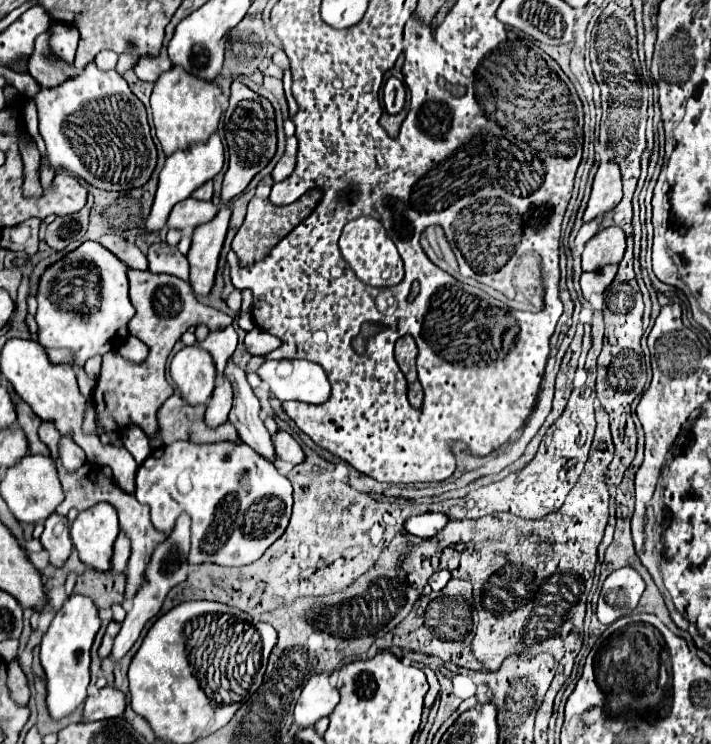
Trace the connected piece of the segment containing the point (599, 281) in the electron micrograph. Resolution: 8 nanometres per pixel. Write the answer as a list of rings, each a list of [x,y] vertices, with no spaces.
[[[606,265],[600,271],[594,273],[582,273],[580,277],[580,287],[584,293],[584,299],[590,299],[596,293],[604,293],[608,289],[608,285],[612,283],[612,279],[616,277],[616,265]]]

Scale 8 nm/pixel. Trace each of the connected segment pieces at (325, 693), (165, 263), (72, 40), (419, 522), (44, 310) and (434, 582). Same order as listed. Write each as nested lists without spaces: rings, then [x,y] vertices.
[[[328,673],[314,675],[306,687],[302,689],[302,695],[296,703],[294,711],[294,723],[302,727],[312,727],[322,717],[330,717],[332,709],[338,705],[338,691],[332,685],[332,679]]]
[[[154,243],[148,249],[148,271],[168,273],[188,281],[188,261],[186,257],[166,243]]]
[[[52,23],[48,29],[48,45],[54,57],[60,61],[66,61],[68,65],[74,65],[74,55],[78,47],[78,29],[66,23]]]
[[[426,513],[426,515],[410,517],[406,521],[406,531],[418,537],[434,537],[448,523],[450,519],[444,513]]]
[[[84,241],[78,249],[68,253],[65,259],[66,265],[78,263],[78,261],[90,261],[96,265],[98,275],[100,275],[100,305],[92,311],[80,310],[67,311],[58,307],[51,301],[53,282],[62,271],[64,265],[58,262],[49,266],[40,278],[36,301],[38,301],[38,311],[36,311],[36,323],[38,323],[38,341],[46,349],[68,349],[74,355],[76,365],[84,365],[90,357],[94,355],[106,355],[108,351],[114,351],[120,347],[120,343],[128,337],[128,323],[130,317],[134,317],[134,307],[128,297],[128,265],[120,261],[112,251],[104,249],[96,241]]]
[[[442,569],[442,571],[436,571],[432,577],[430,577],[430,587],[432,587],[432,591],[440,591],[448,581],[450,581],[450,571],[446,571],[446,569]]]

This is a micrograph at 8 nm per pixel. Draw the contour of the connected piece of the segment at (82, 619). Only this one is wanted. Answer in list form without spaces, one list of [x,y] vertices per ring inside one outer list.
[[[70,595],[42,637],[40,661],[46,671],[46,707],[54,721],[76,711],[86,699],[90,683],[90,647],[100,629],[96,605],[84,595]]]

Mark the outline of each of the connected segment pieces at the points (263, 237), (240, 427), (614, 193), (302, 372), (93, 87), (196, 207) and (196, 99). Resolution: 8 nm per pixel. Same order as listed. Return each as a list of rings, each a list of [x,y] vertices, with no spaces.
[[[258,185],[256,189],[256,195],[252,197],[250,205],[248,205],[248,213],[246,213],[246,219],[242,223],[242,227],[238,229],[234,241],[232,241],[232,249],[238,257],[238,263],[242,267],[246,265],[254,265],[256,261],[260,261],[262,257],[266,257],[270,253],[270,249],[274,249],[274,245],[280,243],[282,237],[286,237],[302,219],[306,219],[312,209],[318,205],[320,197],[322,197],[322,191],[318,189],[312,189],[308,193],[304,193],[298,201],[290,203],[290,205],[284,205],[284,207],[276,207],[270,203],[268,199],[270,195],[270,187],[268,185]]]
[[[228,359],[224,375],[234,389],[234,405],[228,421],[236,427],[244,443],[248,443],[256,453],[274,461],[272,439],[260,419],[260,403],[246,381],[246,373],[234,363],[234,359]]]
[[[614,161],[600,163],[598,173],[594,177],[590,201],[584,211],[584,223],[612,211],[620,201],[622,201],[622,183],[618,165]]]
[[[266,361],[258,375],[280,401],[296,399],[320,405],[330,397],[326,373],[312,361]]]
[[[92,61],[76,77],[68,77],[58,87],[42,89],[34,99],[46,145],[42,159],[54,171],[68,171],[106,191],[130,191],[150,179],[158,155],[150,137],[146,107],[134,97],[120,73],[102,71]]]
[[[188,197],[174,205],[174,209],[168,217],[168,227],[178,229],[178,231],[190,231],[202,223],[212,221],[216,213],[218,213],[218,207],[214,203]]]
[[[172,67],[170,71],[158,77],[150,97],[150,107],[152,107],[156,137],[166,157],[170,157],[176,151],[188,149],[194,143],[208,141],[208,137],[218,131],[218,123],[222,117],[222,109],[218,103],[220,93],[222,91],[216,83],[208,83],[198,77],[192,77],[180,67]]]

